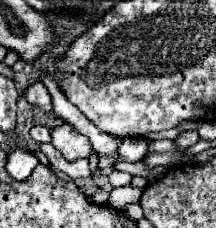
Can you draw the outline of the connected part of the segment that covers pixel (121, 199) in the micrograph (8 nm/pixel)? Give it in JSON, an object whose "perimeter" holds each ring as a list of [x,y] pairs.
{"perimeter":[[[124,186],[124,188],[114,188],[110,192],[110,198],[112,202],[108,202],[108,206],[116,206],[116,208],[124,208],[126,204],[132,204],[132,202],[140,202],[140,196],[142,196],[142,190],[140,188],[134,188],[134,186]]]}

